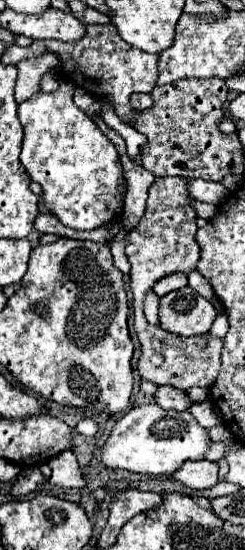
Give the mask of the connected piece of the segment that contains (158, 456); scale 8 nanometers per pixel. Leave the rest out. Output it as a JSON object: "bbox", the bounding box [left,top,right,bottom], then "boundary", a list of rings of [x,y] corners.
{"bbox":[97,404,209,476],"boundary":[[[147,404],[127,410],[115,422],[105,446],[101,446],[97,454],[97,460],[105,468],[161,476],[175,472],[187,460],[205,458],[207,448],[209,448],[209,434],[195,422],[191,412],[173,412],[163,410],[157,404]]]}

